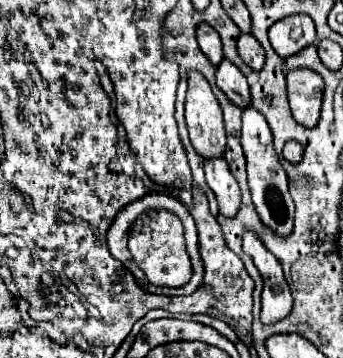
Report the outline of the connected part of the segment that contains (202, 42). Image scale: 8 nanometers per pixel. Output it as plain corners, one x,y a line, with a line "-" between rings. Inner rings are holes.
200,23
200,25
198,25
198,29
196,29
196,39
198,39
198,45
200,45
202,53
210,59
212,65
218,65
218,63
224,59
220,35
218,35
218,31
212,29
208,23

